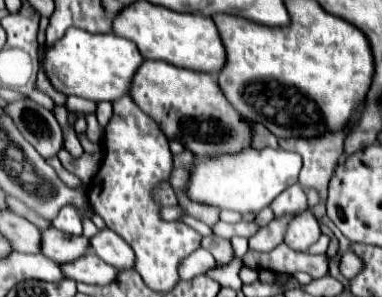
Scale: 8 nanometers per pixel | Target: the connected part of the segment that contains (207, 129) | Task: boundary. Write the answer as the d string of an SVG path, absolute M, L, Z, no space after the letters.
M143 61L143 67L135 71L129 95L135 105L161 127L167 139L179 141L191 153L237 153L249 145L249 127L241 121L243 117L231 107L217 85L217 79L209 73L179 69L165 61Z

